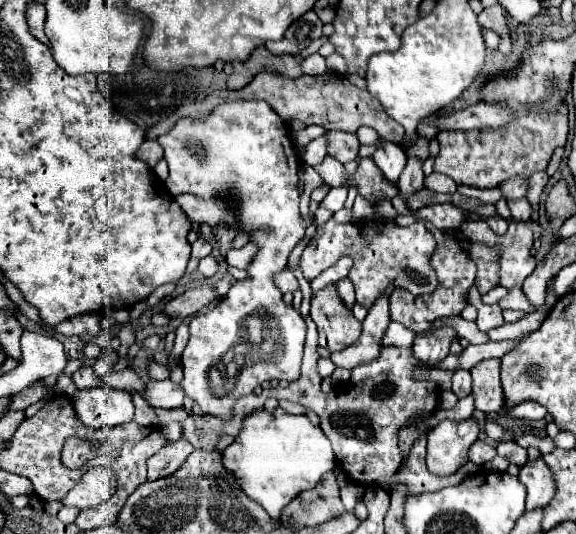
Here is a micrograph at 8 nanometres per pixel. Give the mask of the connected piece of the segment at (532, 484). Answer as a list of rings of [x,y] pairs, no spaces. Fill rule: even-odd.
[[[542,455],[538,459],[530,459],[520,469],[518,479],[528,489],[528,495],[526,495],[526,511],[528,509],[536,509],[536,507],[544,507],[554,497],[554,491],[556,491],[554,473],[550,471],[550,467],[546,467],[546,461],[544,461]]]

